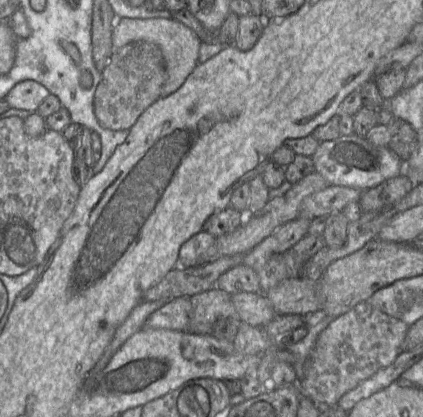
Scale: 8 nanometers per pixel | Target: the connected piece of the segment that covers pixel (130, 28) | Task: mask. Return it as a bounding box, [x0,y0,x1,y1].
[112,18,201,98]

